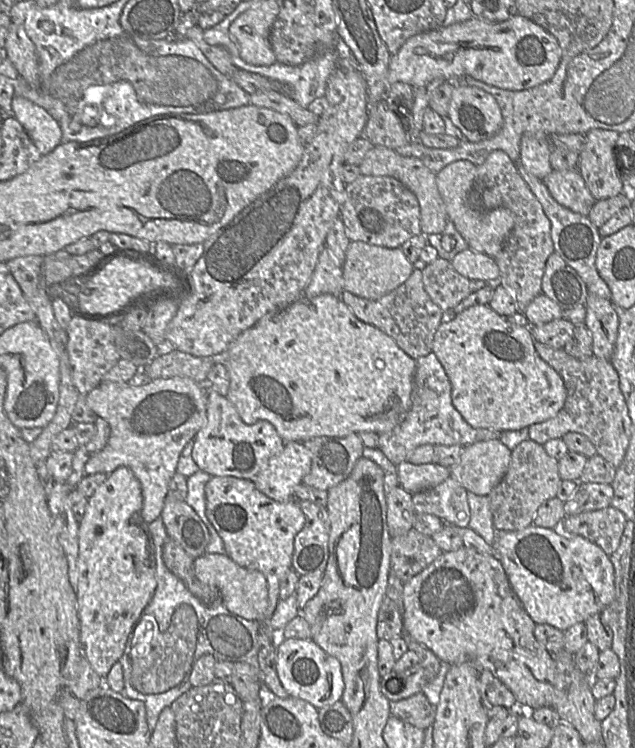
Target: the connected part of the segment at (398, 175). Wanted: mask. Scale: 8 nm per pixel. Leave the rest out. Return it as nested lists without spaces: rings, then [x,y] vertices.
[[[375,146],[359,165],[362,176],[388,176],[400,181],[417,198],[420,207],[420,226],[423,234],[442,234],[448,220],[445,204],[436,184],[436,174],[421,160],[399,155],[394,149]]]

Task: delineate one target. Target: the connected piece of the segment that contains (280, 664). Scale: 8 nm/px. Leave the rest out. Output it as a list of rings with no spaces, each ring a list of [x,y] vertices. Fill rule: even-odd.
[[[285,639],[278,643],[275,651],[276,671],[289,697],[305,700],[318,710],[341,701],[345,686],[341,664],[313,639]]]

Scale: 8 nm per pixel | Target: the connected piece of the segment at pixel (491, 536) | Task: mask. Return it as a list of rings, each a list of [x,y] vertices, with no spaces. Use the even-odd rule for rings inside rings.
[[[467,493],[470,508],[468,527],[474,530],[488,544],[494,544],[497,539],[497,530],[494,527],[489,497]]]

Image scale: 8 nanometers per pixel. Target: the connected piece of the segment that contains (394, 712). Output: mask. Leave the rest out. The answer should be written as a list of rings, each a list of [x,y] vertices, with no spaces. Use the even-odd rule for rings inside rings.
[[[422,693],[409,698],[390,703],[391,716],[407,722],[418,729],[425,730],[432,727],[436,708]]]

